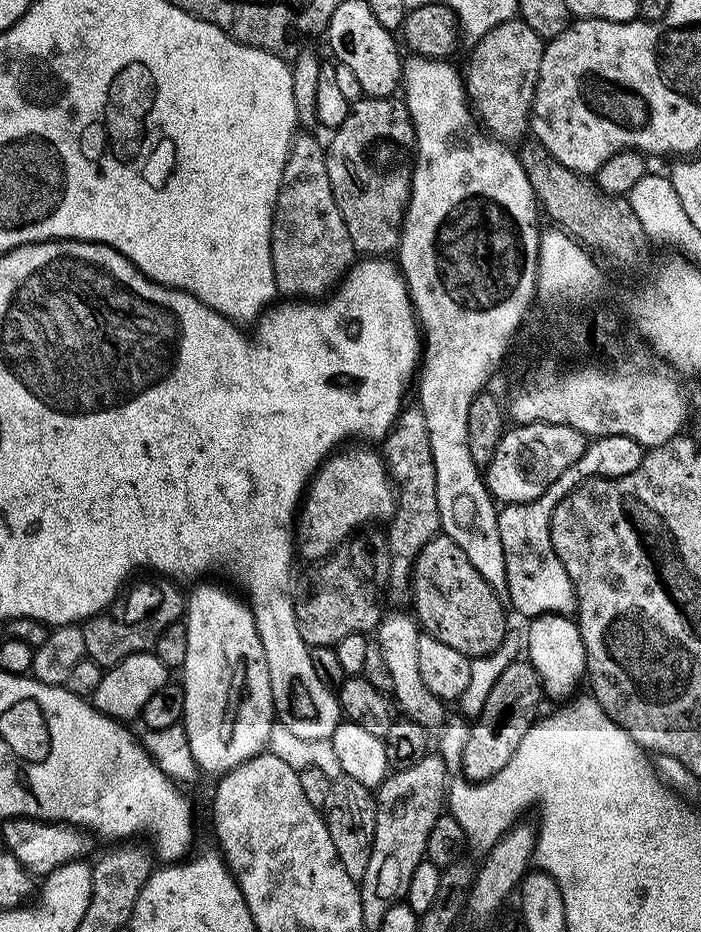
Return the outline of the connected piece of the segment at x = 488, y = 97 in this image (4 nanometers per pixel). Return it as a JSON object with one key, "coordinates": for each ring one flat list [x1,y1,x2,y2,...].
{"coordinates":[[519,18,494,26,494,30,473,43,476,45,473,46,472,57,468,60,468,72,466,68,470,107,483,131,495,140,520,142,529,135,532,99,536,93,545,43,544,38]]}

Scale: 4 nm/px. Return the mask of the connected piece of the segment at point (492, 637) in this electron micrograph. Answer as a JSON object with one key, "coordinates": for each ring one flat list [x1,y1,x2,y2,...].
{"coordinates":[[438,534,433,540,426,542,426,546,422,546,412,570,411,596,416,603,415,619,422,625,423,631,427,635,438,638,438,642,446,642,446,646,454,646,454,650,466,654,469,658,490,655,503,642,504,635,508,632,509,613,501,597,488,585,486,578,482,578,482,574,478,574,478,570,470,566,462,546,458,546,458,542,454,542,446,535]]}

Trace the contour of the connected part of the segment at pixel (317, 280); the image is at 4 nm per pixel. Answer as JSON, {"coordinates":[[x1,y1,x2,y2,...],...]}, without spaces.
{"coordinates":[[301,131,292,138,286,166,282,170,282,182,276,195,276,209,272,212,270,246,277,293,284,298,303,298,312,302,329,295,343,280,354,263,354,249,346,230,346,222,338,210,338,202,334,202,325,145,319,144,308,132,311,131]]}

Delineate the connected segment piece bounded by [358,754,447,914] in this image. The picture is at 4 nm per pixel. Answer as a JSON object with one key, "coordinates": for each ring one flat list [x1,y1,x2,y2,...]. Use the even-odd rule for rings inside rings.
{"coordinates":[[439,754,423,756,414,766,395,769,375,789,376,825,372,839,370,862,366,874,358,882,360,898,369,909,384,913,393,902,407,893,410,878,425,859,426,838,430,838,430,826,442,814,445,807,446,766]]}

